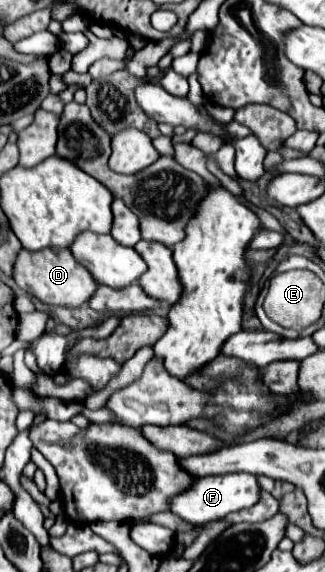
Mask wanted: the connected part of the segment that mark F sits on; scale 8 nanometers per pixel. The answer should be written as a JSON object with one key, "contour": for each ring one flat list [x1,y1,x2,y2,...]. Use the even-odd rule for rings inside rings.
{"contour":[[225,473,225,475,209,475,195,479,193,485,169,499,169,507,175,515,179,515,183,521,191,525,205,525,211,521,223,519,227,513,241,511,251,507,259,501,259,483,257,475,253,473]]}

